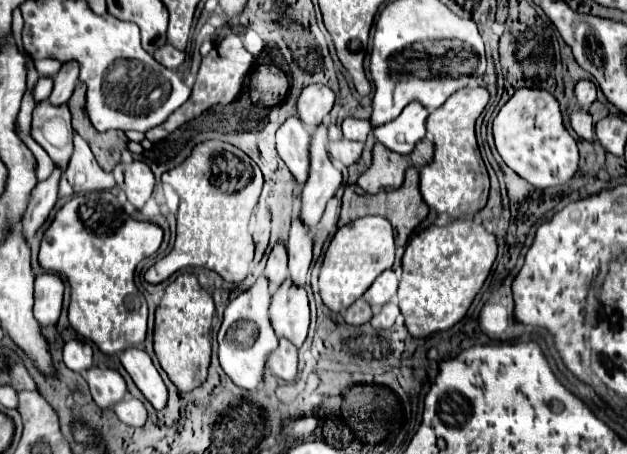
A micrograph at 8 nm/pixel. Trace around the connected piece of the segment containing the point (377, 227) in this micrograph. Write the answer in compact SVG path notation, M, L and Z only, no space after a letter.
M362 217L340 227L332 237L324 263L320 267L320 297L324 305L336 313L348 309L364 291L374 283L374 279L390 269L394 263L394 233L390 221L384 217Z

